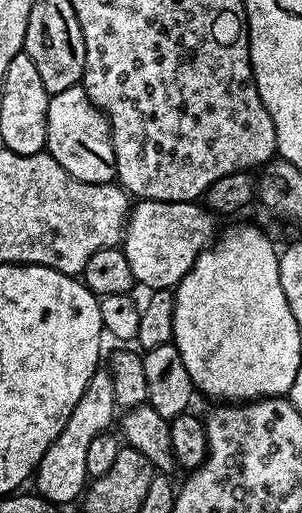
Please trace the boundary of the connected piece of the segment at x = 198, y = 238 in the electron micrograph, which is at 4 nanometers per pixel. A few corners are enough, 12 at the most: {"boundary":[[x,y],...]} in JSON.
{"boundary":[[137,199],[122,241],[137,285],[175,289],[217,235],[196,202]]}

